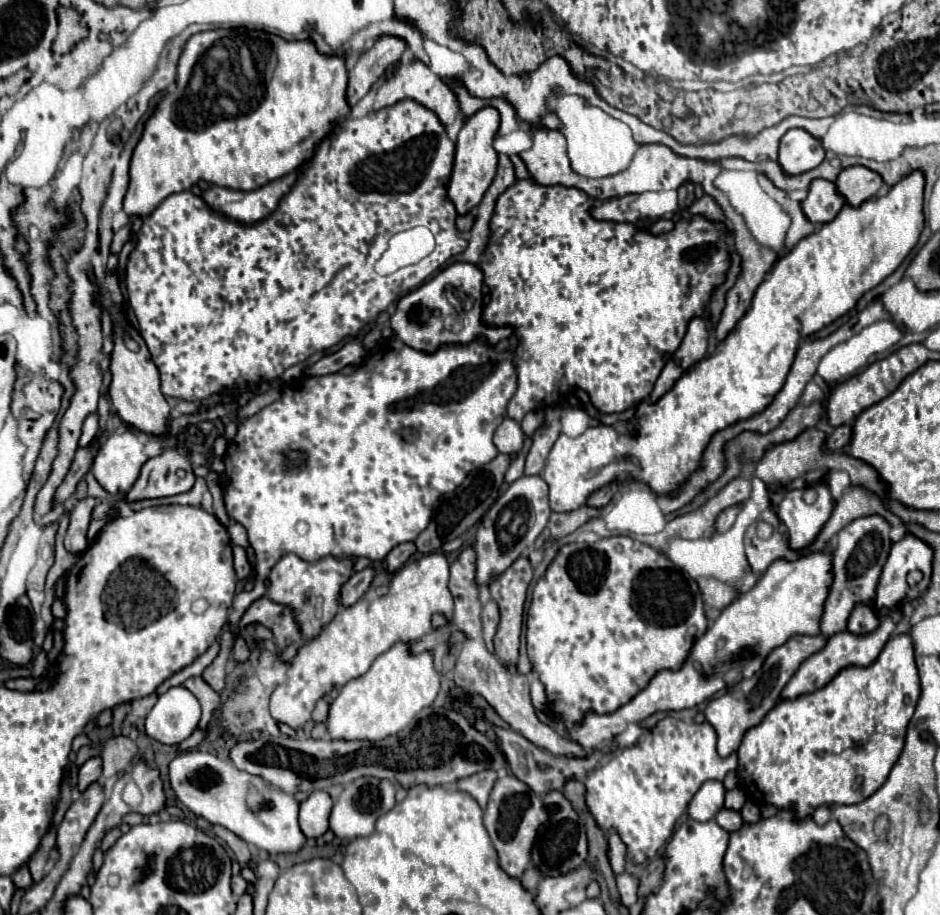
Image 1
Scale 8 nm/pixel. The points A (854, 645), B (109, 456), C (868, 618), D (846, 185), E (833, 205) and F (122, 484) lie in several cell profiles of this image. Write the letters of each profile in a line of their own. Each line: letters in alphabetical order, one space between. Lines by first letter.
A
B F
C
D
E

